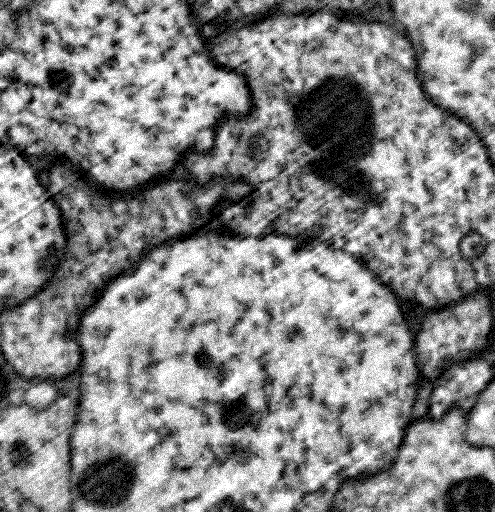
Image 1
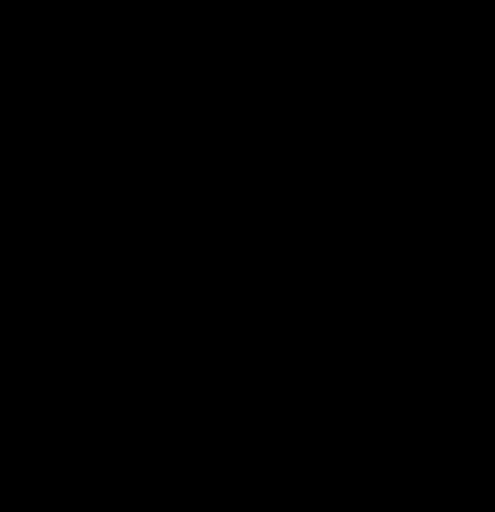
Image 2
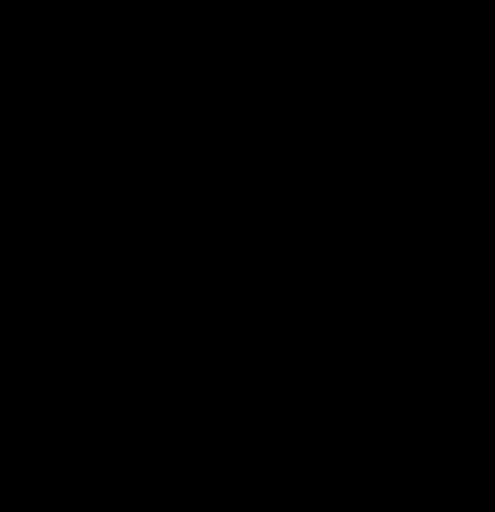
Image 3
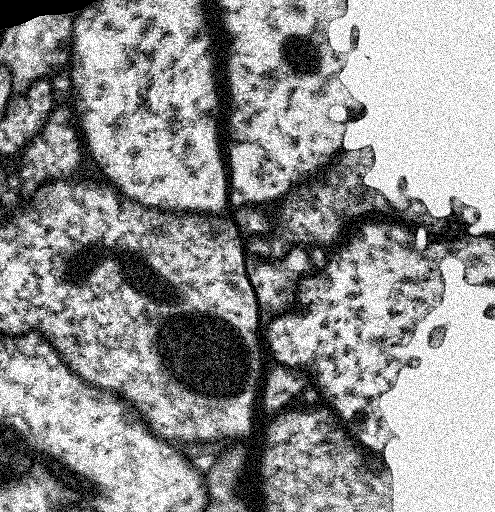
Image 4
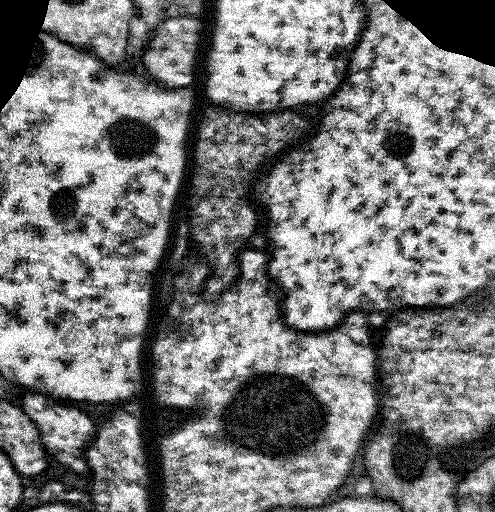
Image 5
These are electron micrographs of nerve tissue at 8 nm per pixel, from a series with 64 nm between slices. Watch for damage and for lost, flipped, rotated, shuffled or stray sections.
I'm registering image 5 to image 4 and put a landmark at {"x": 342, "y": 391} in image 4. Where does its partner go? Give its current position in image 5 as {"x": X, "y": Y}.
{"x": 397, "y": 289}

